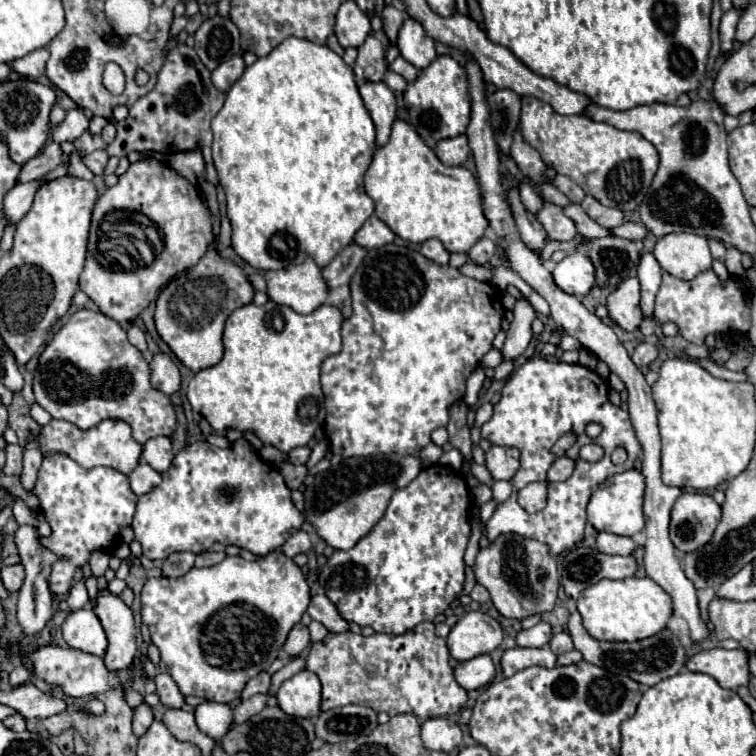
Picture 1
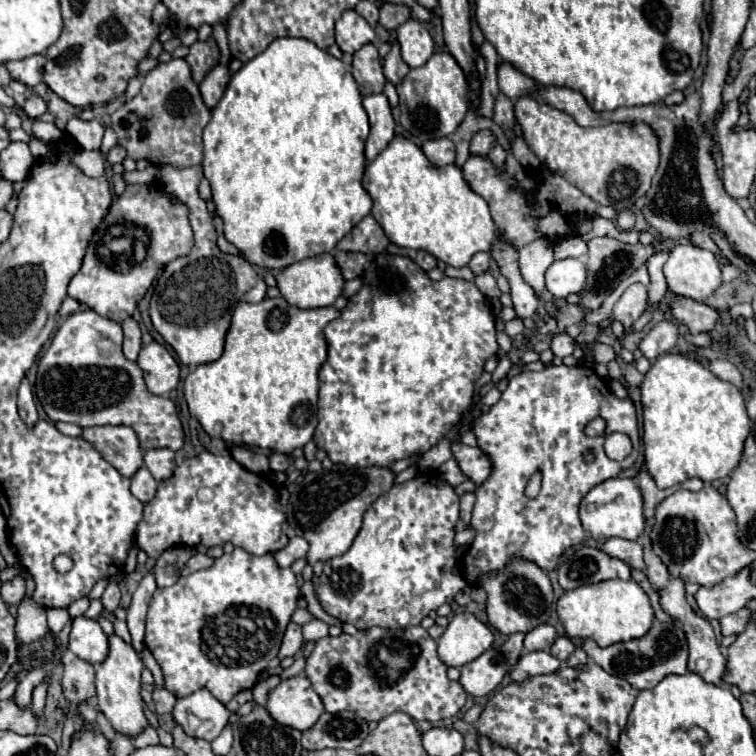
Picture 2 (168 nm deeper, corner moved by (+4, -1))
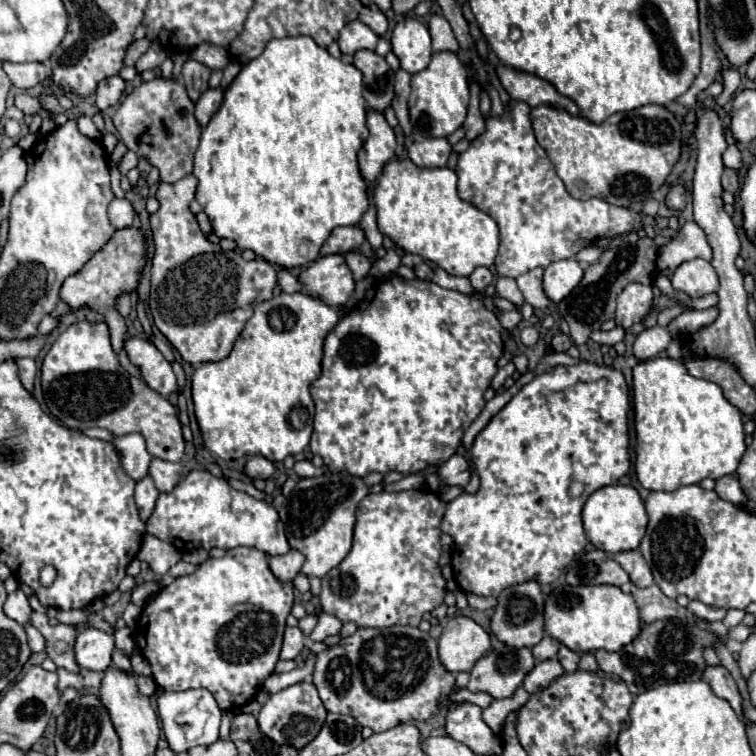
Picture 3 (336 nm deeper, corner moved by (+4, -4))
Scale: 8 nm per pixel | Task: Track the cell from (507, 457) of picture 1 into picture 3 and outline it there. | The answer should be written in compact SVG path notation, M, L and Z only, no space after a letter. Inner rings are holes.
M452 455L442 467L438 467L438 477L442 479L444 485L456 485L456 487L466 487L470 481L470 471L468 471L468 463L462 455Z

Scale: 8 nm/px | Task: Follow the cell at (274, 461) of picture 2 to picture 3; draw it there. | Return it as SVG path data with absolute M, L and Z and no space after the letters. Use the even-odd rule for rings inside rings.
M248 457L246 465L244 465L244 475L252 477L252 479L268 479L274 471L276 471L274 463L264 457Z

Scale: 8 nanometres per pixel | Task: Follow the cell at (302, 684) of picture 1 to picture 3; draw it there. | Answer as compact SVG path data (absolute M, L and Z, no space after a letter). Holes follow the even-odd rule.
M306 681L290 685L288 689L280 693L274 693L268 699L268 703L262 707L262 711L258 713L260 733L264 733L268 739L272 739L278 745L292 745L298 751L316 737L324 721L326 721L326 709L316 693L316 685L306 683Z

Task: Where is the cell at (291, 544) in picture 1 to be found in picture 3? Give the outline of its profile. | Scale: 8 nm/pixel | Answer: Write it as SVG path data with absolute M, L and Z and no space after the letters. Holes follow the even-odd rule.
M290 549L286 555L270 557L270 569L282 583L292 583L304 565L304 555L296 549Z

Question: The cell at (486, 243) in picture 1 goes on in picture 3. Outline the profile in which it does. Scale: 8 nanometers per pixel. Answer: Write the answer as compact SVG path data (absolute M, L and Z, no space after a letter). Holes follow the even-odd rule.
M478 267L468 279L470 279L470 285L474 287L474 291L484 291L494 281L490 269L486 269L486 267Z

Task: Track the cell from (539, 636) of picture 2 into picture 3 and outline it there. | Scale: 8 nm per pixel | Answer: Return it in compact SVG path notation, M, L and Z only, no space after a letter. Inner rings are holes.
M544 635L542 641L532 647L532 655L536 657L536 661L546 661L546 659L554 659L558 649L560 649L560 643L554 637Z

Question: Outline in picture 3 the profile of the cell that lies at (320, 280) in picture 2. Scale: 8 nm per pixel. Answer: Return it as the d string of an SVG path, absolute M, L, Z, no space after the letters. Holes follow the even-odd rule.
M326 255L316 259L300 273L304 293L322 297L330 307L344 305L354 293L354 277L344 255Z

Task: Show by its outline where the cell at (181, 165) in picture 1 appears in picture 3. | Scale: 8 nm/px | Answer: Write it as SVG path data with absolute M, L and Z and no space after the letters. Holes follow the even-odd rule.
M186 175L176 183L160 183L156 199L160 209L150 215L154 233L154 257L152 257L152 287L150 287L150 311L156 327L178 349L182 359L190 365L202 365L206 361L222 361L234 347L234 341L242 333L246 321L254 313L254 307L266 299L272 299L272 289L278 283L278 271L264 259L244 261L236 251L222 251L220 245L210 243L190 211L190 201L196 191L196 177Z

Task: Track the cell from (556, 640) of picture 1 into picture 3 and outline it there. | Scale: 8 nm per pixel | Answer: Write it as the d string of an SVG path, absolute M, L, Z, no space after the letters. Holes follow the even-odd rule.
M560 645L560 651L558 651L558 661L562 663L562 667L566 669L566 673L574 673L578 669L578 661L580 661L580 655L570 651L568 647Z

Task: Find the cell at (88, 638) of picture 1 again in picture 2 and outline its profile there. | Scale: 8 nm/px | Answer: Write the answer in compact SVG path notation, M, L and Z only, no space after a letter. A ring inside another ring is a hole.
M78 616L72 620L68 650L90 664L100 664L108 656L108 636L96 620Z

